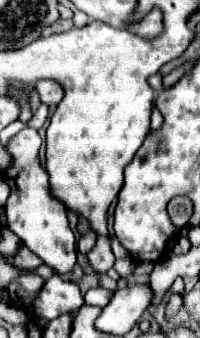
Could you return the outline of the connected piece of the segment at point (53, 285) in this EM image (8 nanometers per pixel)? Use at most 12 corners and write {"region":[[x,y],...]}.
{"region":[[51,276],[33,302],[45,320],[85,304],[75,282]]}

